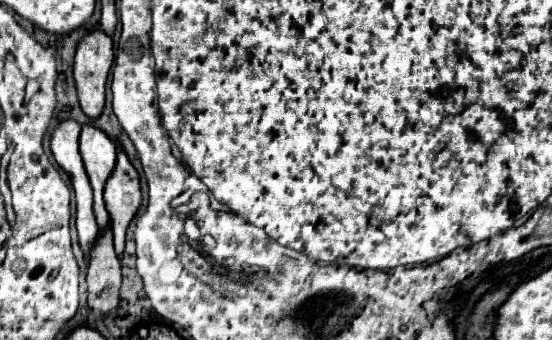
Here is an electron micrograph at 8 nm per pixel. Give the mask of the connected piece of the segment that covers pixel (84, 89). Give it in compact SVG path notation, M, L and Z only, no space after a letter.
M90 30L76 46L74 82L82 112L88 118L98 118L104 108L106 78L114 60L112 38L100 30Z

